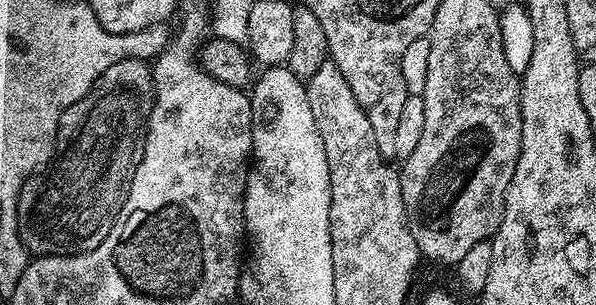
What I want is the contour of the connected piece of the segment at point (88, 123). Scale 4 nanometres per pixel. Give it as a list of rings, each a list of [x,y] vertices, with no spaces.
[[[125,59],[116,61],[112,69],[105,71],[94,90],[64,109],[48,166],[41,173],[31,175],[18,194],[18,236],[27,252],[35,256],[79,255],[96,249],[96,245],[108,237],[122,212],[132,177],[136,177],[136,169],[144,157],[146,122],[153,107],[154,73],[151,64],[144,59]]]

